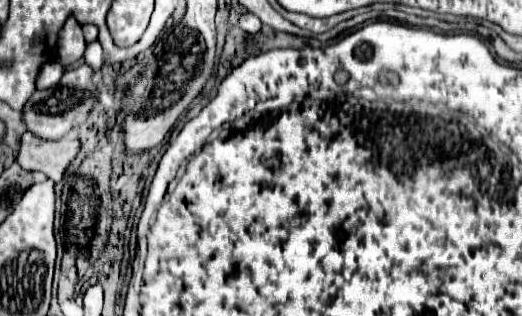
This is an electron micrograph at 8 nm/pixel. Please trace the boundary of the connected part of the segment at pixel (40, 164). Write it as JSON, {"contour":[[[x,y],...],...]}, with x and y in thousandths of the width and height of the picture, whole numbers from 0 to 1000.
{"contour":[[[54,418],[42,430],[42,532],[77,538],[103,576],[119,563],[146,481],[149,449],[88,449]]]}

